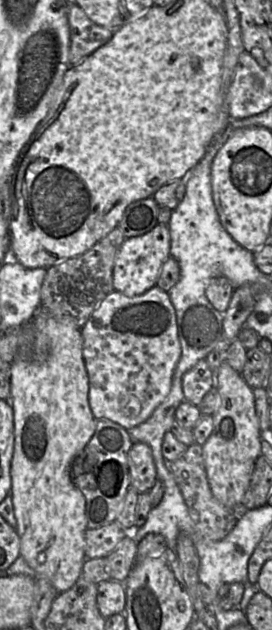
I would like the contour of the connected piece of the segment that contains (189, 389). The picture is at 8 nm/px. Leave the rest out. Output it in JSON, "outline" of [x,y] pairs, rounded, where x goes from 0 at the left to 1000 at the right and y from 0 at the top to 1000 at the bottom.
{"outline":[[[739,570],[669,600],[676,635],[728,644],[761,622],[790,613],[790,597],[761,571]]]}

